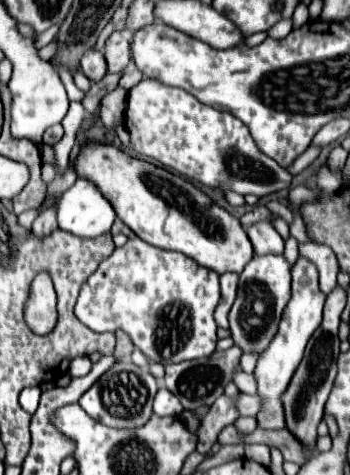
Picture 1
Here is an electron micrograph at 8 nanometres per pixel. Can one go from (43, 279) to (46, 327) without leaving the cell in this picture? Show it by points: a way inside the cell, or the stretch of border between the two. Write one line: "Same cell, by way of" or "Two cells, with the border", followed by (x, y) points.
Same cell, by way of (41, 303)

